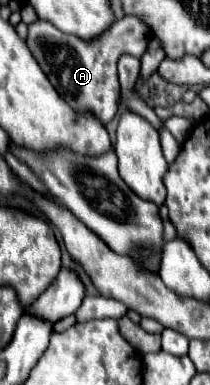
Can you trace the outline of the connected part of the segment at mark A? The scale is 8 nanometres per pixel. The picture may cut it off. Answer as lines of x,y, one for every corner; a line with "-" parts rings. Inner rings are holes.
125,16
117,20
103,38
97,40
81,40
71,34
63,34
53,24
45,20
37,20
29,26
27,46
35,60
39,62
41,70
47,74
53,88
63,96
63,100
77,112
77,114
93,114
101,122
111,122
119,110
121,88
117,80
117,60
123,54
131,52
145,52
151,34
147,24
141,18

